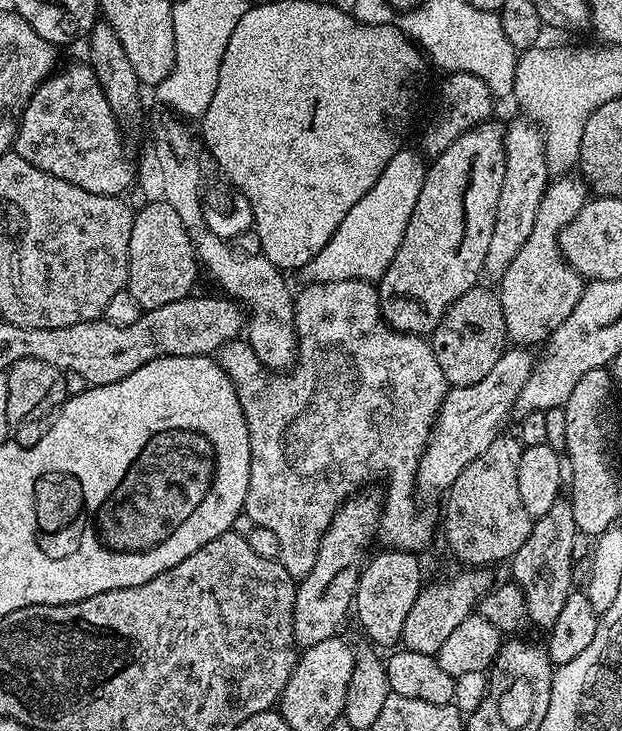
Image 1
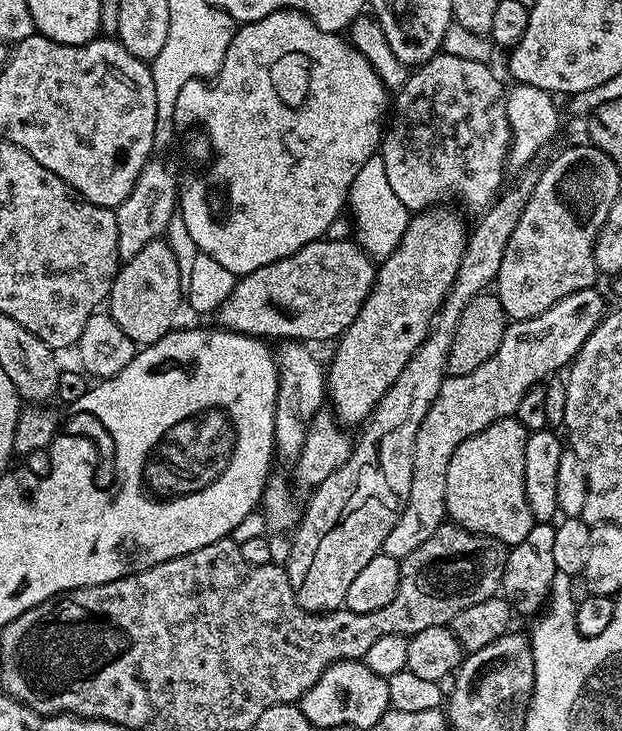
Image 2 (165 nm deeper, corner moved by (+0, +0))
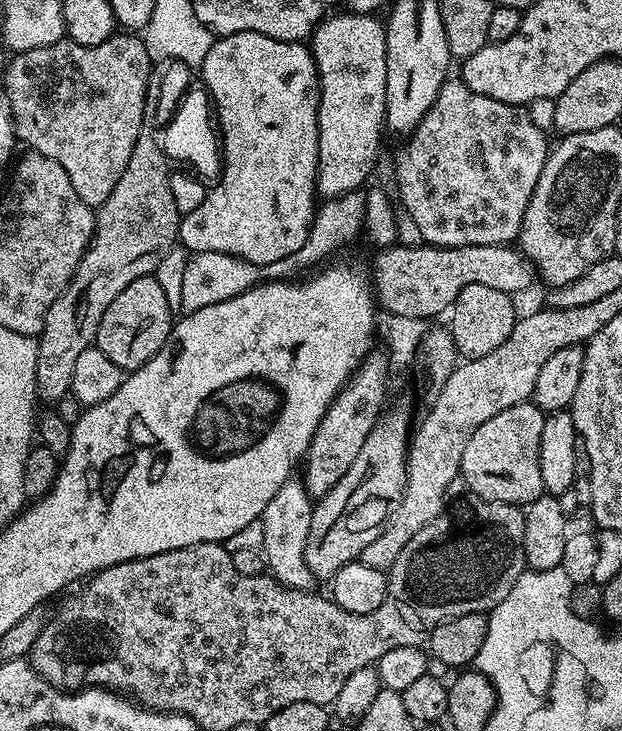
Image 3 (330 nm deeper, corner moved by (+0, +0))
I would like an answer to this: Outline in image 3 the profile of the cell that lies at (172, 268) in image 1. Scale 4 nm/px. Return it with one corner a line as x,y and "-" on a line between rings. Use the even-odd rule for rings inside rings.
155,275
143,276
138,282
130,282
130,286
110,302
106,314
102,314
102,322
98,322
94,344
110,362
114,362
114,366
123,368
125,373
135,372
162,350
173,323
174,314

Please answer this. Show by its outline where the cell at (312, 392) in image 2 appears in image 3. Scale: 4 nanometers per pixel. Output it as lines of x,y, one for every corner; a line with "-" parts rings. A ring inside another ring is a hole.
290,478
266,502
264,515
260,517
262,522
262,538
264,543
262,551
266,561
267,571
280,584
287,588
311,589
314,577
310,566
306,566
306,538
310,534
310,518
314,507
313,497
308,495
303,483
299,479

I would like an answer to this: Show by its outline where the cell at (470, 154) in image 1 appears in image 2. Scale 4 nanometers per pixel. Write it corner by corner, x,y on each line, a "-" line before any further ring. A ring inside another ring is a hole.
433,206
409,219
402,242
398,242
389,256
383,257
374,286
362,310
358,310
358,318
338,337
332,365
327,365
326,396
330,408
332,404
336,411
337,421
346,426
363,425
388,387
412,361
412,355
432,331
432,320
452,289
469,233
469,225
464,225
463,218
448,206

